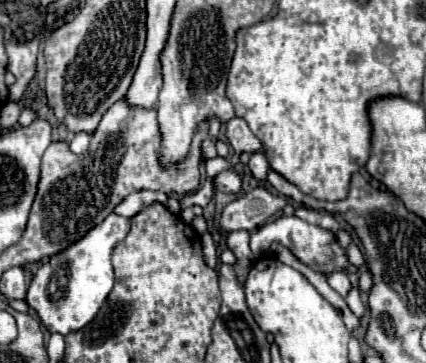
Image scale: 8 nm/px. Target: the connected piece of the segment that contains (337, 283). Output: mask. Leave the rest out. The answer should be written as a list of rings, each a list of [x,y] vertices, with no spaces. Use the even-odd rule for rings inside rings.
[[[332,272],[332,274],[326,274],[326,280],[328,280],[328,284],[340,294],[340,296],[346,296],[348,294],[348,290],[350,290],[350,280],[348,280],[348,276],[344,274],[344,272]]]

